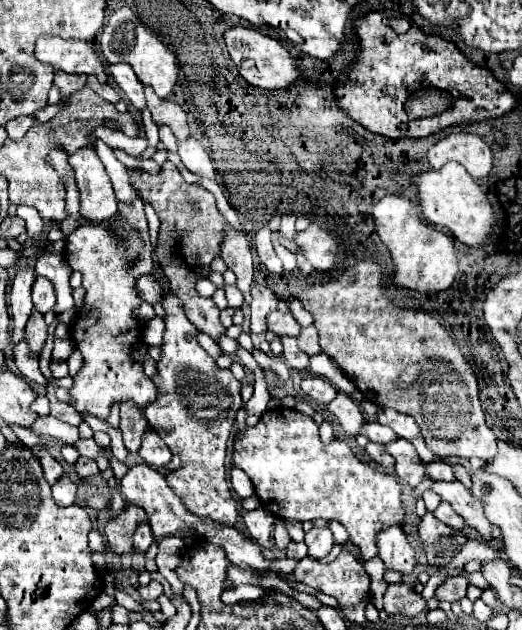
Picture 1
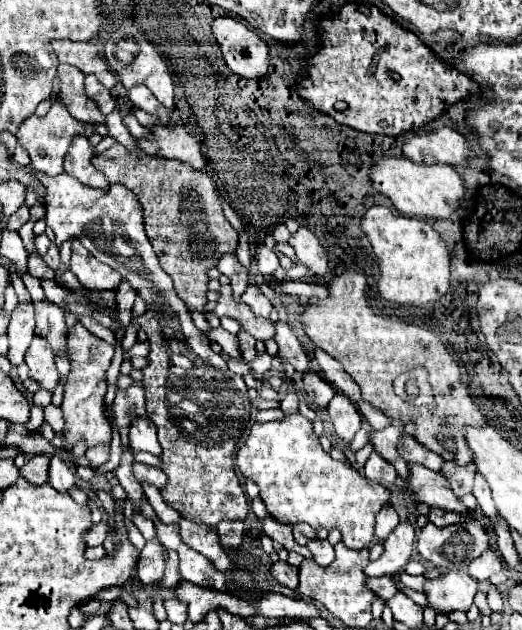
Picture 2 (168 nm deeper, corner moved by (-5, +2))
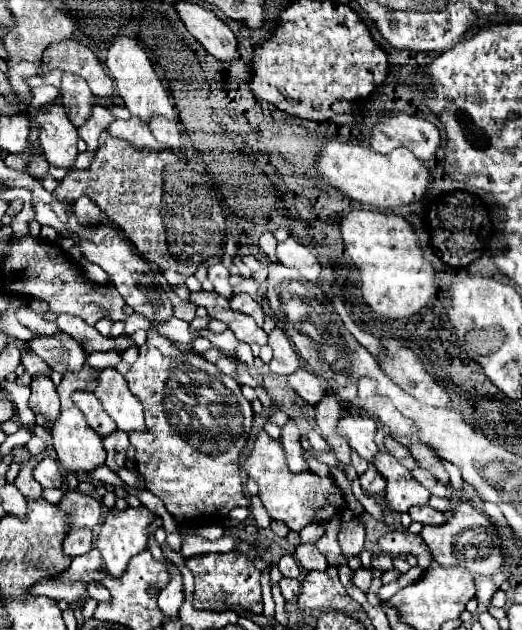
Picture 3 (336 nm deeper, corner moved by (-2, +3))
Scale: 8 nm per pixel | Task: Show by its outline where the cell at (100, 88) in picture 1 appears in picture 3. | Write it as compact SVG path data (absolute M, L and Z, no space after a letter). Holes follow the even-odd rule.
M63 72L59 92L63 94L63 108L67 110L71 124L77 128L83 126L89 120L95 104L95 96L87 88L87 82L73 72Z

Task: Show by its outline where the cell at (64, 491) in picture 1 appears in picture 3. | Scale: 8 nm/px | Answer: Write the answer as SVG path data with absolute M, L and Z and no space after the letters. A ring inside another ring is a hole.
M43 458L37 464L33 476L43 488L61 488L63 486L63 474L61 474L55 458Z

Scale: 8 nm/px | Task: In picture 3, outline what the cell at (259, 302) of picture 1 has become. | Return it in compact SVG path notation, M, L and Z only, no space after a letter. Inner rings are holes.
M237 294L237 296L233 296L231 298L231 308L237 310L237 312L243 312L243 314L253 316L259 326L263 324L263 318L265 318L263 308L259 306L259 302L253 296L249 296L249 294Z

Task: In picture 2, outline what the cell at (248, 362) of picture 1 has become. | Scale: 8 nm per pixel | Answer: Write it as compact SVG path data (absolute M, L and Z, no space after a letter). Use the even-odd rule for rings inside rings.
M218 327L218 329L208 329L208 331L202 331L202 333L204 333L206 339L210 339L212 343L216 341L228 357L232 357L232 359L242 359L242 357L240 357L240 349L238 349L236 335L224 331L222 327Z

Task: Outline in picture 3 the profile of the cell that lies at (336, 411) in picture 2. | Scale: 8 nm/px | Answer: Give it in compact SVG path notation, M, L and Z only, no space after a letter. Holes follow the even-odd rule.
M325 396L321 402L315 404L315 420L321 430L321 436L335 448L339 462L349 464L351 446L349 446L347 438L341 436L337 430L337 424L341 420L341 412L343 412L343 408L339 406L335 396Z

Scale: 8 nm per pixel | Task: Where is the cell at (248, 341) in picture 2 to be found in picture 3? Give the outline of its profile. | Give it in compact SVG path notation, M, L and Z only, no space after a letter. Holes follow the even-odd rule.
M200 330L199 336L207 338L215 348L219 348L221 352L225 352L229 358L233 358L233 360L237 362L237 358L235 358L235 348L237 348L241 342L235 338L235 334L233 334L231 330L225 330L223 334L213 334L213 332L209 332L209 330Z

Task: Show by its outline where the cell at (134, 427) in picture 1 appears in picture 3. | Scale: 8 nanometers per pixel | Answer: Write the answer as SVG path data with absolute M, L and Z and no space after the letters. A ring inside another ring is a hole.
M75 392L73 402L81 408L89 426L95 428L95 432L99 432L101 436L109 436L109 434L117 432L113 418L103 410L101 402L95 398L93 392Z

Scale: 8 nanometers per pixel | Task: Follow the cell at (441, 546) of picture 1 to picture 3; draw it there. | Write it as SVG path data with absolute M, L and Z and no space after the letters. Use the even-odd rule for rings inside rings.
M469 502L455 504L449 512L449 522L441 526L423 526L419 536L431 550L433 560L441 566L473 566L473 574L491 576L503 564L501 540L495 532L495 526Z

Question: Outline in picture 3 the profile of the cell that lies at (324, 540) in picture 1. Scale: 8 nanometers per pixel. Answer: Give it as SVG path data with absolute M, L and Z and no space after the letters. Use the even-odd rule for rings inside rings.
M299 544L295 548L295 558L303 570L327 570L327 558L313 544Z

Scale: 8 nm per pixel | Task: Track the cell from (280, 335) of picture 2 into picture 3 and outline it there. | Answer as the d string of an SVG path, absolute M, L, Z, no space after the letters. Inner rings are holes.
M273 328L269 332L269 346L273 348L273 360L269 362L273 374L289 376L299 368L299 356L281 328Z

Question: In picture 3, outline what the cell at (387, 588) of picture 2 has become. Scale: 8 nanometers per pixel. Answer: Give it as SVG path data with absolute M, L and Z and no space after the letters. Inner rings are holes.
M359 568L359 570L355 570L353 584L355 584L359 590L367 592L367 590L369 590L369 586L371 586L371 580L373 580L373 576L371 576L371 570L367 570L367 568Z

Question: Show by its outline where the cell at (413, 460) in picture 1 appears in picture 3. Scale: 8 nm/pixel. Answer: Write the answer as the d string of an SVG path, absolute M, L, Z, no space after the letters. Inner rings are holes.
M343 414L339 422L339 430L343 436L349 438L351 448L357 450L361 458L365 458L367 462L375 460L375 456L379 454L379 448L373 440L377 432L377 422L373 418L361 416L361 414Z

